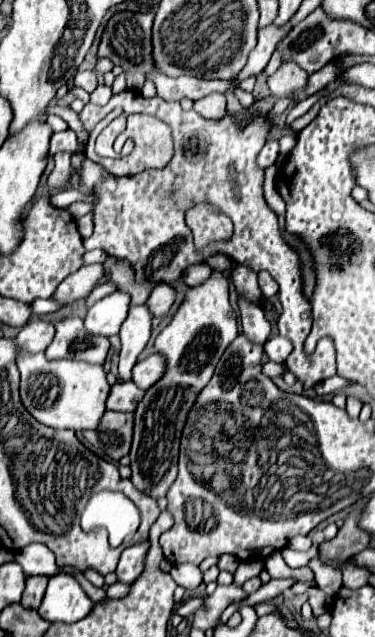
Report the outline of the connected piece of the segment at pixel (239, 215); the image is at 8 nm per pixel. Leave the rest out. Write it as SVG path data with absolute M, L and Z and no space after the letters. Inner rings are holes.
M125 89L111 97L103 107L87 103L79 113L79 119L87 133L101 121L111 109L123 107L139 113L153 115L165 121L173 131L175 155L163 169L145 169L131 177L109 175L101 165L93 163L85 155L85 143L79 143L73 129L51 135L49 155L67 151L71 155L79 153L83 165L79 171L81 183L95 195L93 203L93 235L87 237L85 249L103 249L109 257L129 261L135 271L137 283L169 283L173 285L183 277L183 271L189 265L205 263L209 255L225 255L239 265L245 265L253 271L269 271L271 277L279 283L279 299L283 313L277 321L279 335L287 337L293 343L293 351L285 361L285 367L297 377L303 389L313 389L327 377L335 375L335 347L330 337L318 341L313 357L305 357L303 341L307 339L312 327L311 305L303 297L301 273L295 251L283 241L277 225L277 215L267 207L263 199L263 169L255 165L255 159L265 145L267 137L273 131L271 113L259 115L247 123L235 121L227 111L221 119L201 119L193 109L183 111L179 103L167 103L159 97L143 97L139 91ZM197 203L211 203L235 225L235 237L227 243L215 243L205 251L195 251L193 233L185 223L185 211Z

